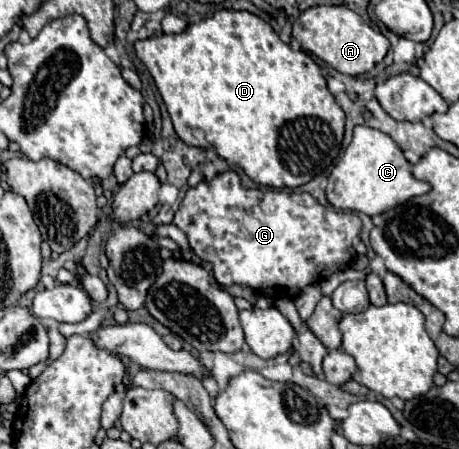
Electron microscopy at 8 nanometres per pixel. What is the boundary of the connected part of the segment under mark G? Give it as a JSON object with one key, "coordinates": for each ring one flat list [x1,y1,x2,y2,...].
{"coordinates":[[235,172,217,174,211,182,199,182,189,188,175,212,173,224,187,236,189,246,201,258,213,264,213,276,223,286,249,286,269,298,293,300,307,284,323,282,333,272,349,268,355,258,353,240,359,236,361,220,353,212,321,206,307,192,243,188]]}

